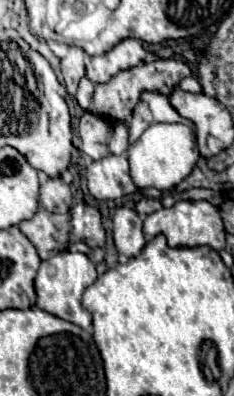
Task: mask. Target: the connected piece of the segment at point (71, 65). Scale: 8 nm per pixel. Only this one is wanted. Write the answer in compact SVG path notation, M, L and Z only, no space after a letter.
M71 46L67 56L61 60L61 74L65 80L67 92L71 96L75 96L79 80L85 76L85 60L87 60L87 54L77 46Z

